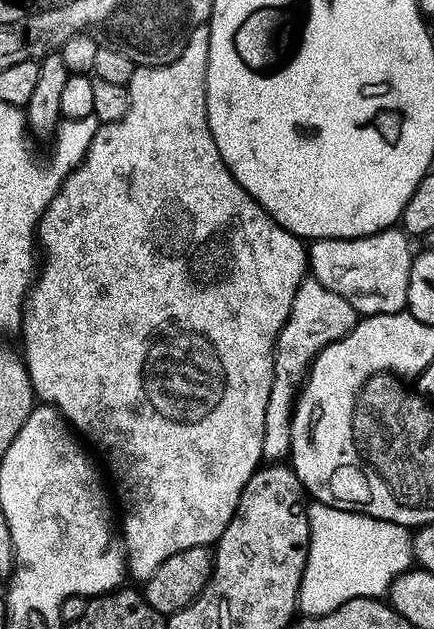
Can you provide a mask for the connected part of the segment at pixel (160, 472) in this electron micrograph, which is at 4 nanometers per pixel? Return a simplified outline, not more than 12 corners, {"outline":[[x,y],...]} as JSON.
{"outline":[[209,30],[37,223],[36,399],[127,572],[216,545],[307,276],[215,146]]}

